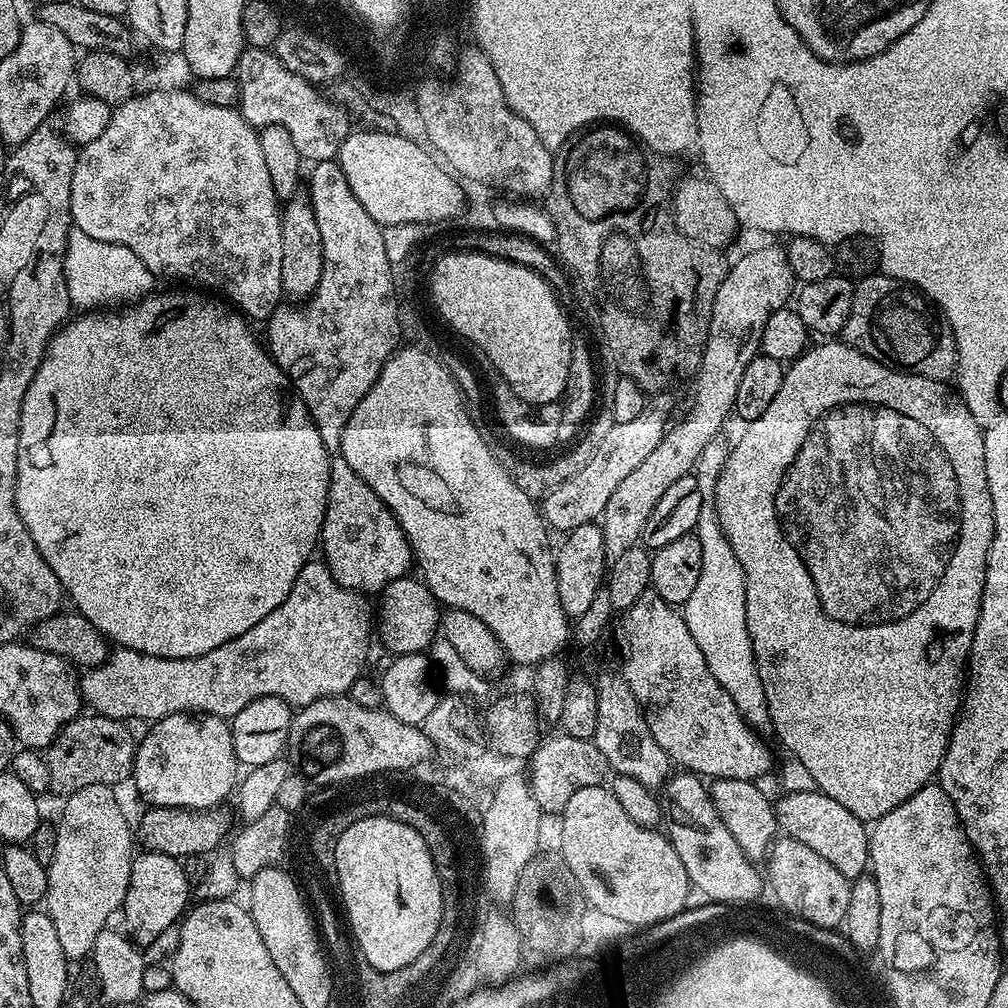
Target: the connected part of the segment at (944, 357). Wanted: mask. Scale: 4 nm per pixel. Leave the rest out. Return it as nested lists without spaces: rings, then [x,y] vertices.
[[[873,274],[855,281],[854,306],[850,306],[850,318],[846,318],[842,340],[862,354],[874,358],[878,363],[887,364],[902,372],[910,372],[913,376],[948,382],[953,379],[958,368],[958,345],[952,333],[951,323],[945,320],[917,289],[905,284],[903,280],[896,280],[893,276]]]

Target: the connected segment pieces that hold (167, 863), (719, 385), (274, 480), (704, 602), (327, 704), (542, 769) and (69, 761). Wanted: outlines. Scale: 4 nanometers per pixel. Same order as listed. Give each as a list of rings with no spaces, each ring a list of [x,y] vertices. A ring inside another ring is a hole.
[[[141,851],[133,859],[129,888],[122,907],[127,935],[137,946],[152,944],[168,927],[175,925],[189,907],[190,885],[184,873],[183,863],[175,856]]]
[[[783,247],[756,248],[731,261],[728,275],[724,277],[722,286],[718,286],[718,294],[714,294],[704,347],[707,356],[704,369],[694,377],[696,397],[692,400],[692,409],[677,428],[675,425],[665,432],[658,447],[614,489],[610,502],[606,502],[606,510],[599,521],[605,561],[614,561],[626,554],[626,550],[641,543],[640,535],[646,526],[646,518],[650,518],[654,506],[658,506],[658,498],[662,498],[662,494],[666,494],[667,488],[678,482],[678,478],[689,475],[695,469],[702,450],[706,450],[711,440],[717,439],[728,415],[733,415],[742,373],[760,352],[762,330],[766,330],[770,314],[785,307],[793,296],[794,277],[788,253]]]
[[[156,290],[156,291],[153,291],[153,292],[152,292],[152,293],[151,293],[151,294],[149,294],[149,295],[147,295],[147,296],[145,296],[145,297],[144,297],[144,299],[143,299],[143,300],[137,300],[137,301],[135,301],[135,303],[133,303],[133,304],[132,304],[132,305],[131,305],[131,306],[124,306],[124,307],[121,307],[121,308],[120,308],[120,309],[119,309],[119,310],[88,310],[88,311],[85,311],[85,312],[84,312],[84,313],[83,313],[83,314],[80,314],[80,317],[78,317],[78,316],[79,316],[79,315],[77,315],[77,316],[76,316],[76,317],[75,317],[75,318],[72,318],[72,319],[69,319],[69,321],[68,321],[68,323],[67,323],[67,324],[65,324],[65,325],[64,325],[64,327],[63,327],[63,328],[61,328],[61,329],[60,329],[60,331],[59,331],[59,332],[57,332],[57,333],[56,333],[56,335],[55,335],[55,336],[53,336],[53,337],[52,337],[52,341],[50,341],[50,343],[49,343],[49,344],[48,344],[48,348],[47,348],[47,349],[46,349],[46,351],[45,351],[45,352],[44,352],[44,360],[43,360],[43,361],[42,361],[42,363],[40,363],[40,365],[39,365],[39,366],[38,366],[38,370],[37,370],[37,371],[36,371],[36,373],[35,373],[35,374],[34,374],[34,378],[33,378],[33,379],[32,379],[32,381],[31,381],[31,382],[30,382],[30,386],[29,386],[29,387],[28,387],[28,389],[27,389],[27,390],[26,390],[26,398],[25,398],[25,399],[24,399],[24,401],[23,401],[23,402],[22,402],[22,414],[21,414],[21,415],[20,415],[20,433],[19,433],[19,434],[18,434],[18,470],[17,470],[17,471],[16,471],[16,509],[17,509],[17,510],[18,510],[18,514],[19,514],[19,515],[20,515],[20,517],[21,517],[21,518],[22,518],[22,522],[23,522],[23,523],[24,523],[24,525],[25,525],[25,526],[26,526],[26,530],[30,530],[30,538],[34,538],[34,546],[38,546],[38,554],[42,554],[42,558],[46,558],[46,562],[47,562],[47,563],[48,563],[48,565],[49,565],[49,566],[50,566],[50,570],[54,570],[54,574],[58,574],[58,582],[59,582],[59,583],[60,583],[60,585],[62,585],[62,586],[63,586],[63,588],[64,588],[64,591],[65,591],[65,593],[66,593],[66,596],[67,596],[67,599],[68,599],[68,600],[69,600],[69,601],[70,601],[70,604],[71,604],[71,600],[72,600],[72,604],[73,604],[73,606],[74,606],[74,607],[76,607],[76,608],[73,608],[73,609],[75,609],[75,611],[76,611],[76,612],[77,612],[77,613],[79,613],[79,615],[82,615],[82,616],[85,616],[85,618],[86,618],[86,619],[88,619],[88,621],[89,621],[89,622],[90,622],[90,623],[91,623],[91,624],[93,624],[93,626],[95,626],[95,627],[96,627],[96,628],[97,628],[97,629],[98,629],[98,630],[99,630],[99,631],[100,631],[100,632],[101,632],[101,634],[102,634],[102,635],[103,635],[103,636],[107,636],[107,637],[108,637],[108,639],[109,639],[109,641],[111,641],[111,643],[112,643],[112,644],[113,644],[113,645],[116,645],[116,646],[119,646],[119,647],[122,647],[122,648],[129,648],[129,649],[130,649],[130,650],[138,650],[138,651],[139,651],[139,652],[141,652],[141,653],[142,653],[142,654],[150,654],[150,655],[151,655],[151,656],[161,656],[161,657],[162,657],[162,658],[174,658],[174,659],[175,659],[175,660],[177,660],[177,659],[178,659],[178,658],[190,658],[190,657],[191,657],[191,656],[201,656],[201,655],[202,655],[202,654],[206,654],[206,653],[207,653],[207,652],[209,652],[209,651],[210,651],[210,650],[214,650],[214,649],[215,649],[215,648],[217,648],[217,647],[218,647],[218,646],[222,646],[222,645],[223,645],[223,644],[225,644],[225,643],[226,643],[226,642],[230,642],[230,641],[231,641],[231,640],[233,640],[233,639],[234,639],[234,638],[238,638],[238,637],[239,637],[239,636],[241,636],[241,635],[242,635],[242,634],[246,634],[246,630],[250,630],[250,629],[251,629],[251,628],[253,628],[253,627],[254,627],[254,625],[255,625],[255,624],[257,624],[257,623],[258,623],[258,622],[262,622],[262,618],[266,618],[266,614],[270,614],[270,613],[271,613],[271,612],[273,612],[273,610],[275,610],[275,608],[277,608],[277,607],[278,607],[278,606],[282,606],[282,602],[283,602],[283,601],[284,601],[284,600],[285,600],[285,598],[286,598],[286,597],[287,597],[287,596],[288,596],[288,595],[289,595],[289,594],[290,594],[290,590],[291,590],[291,589],[292,589],[292,587],[293,587],[293,586],[294,586],[294,582],[295,582],[295,581],[296,581],[296,579],[297,579],[297,578],[298,578],[298,574],[299,574],[299,573],[300,573],[300,571],[301,571],[301,570],[302,570],[302,566],[303,566],[303,565],[304,565],[304,564],[305,564],[305,562],[307,562],[307,561],[308,561],[308,560],[310,560],[310,559],[313,559],[313,556],[314,556],[314,553],[315,553],[315,552],[312,552],[312,551],[314,551],[314,550],[315,550],[315,551],[317,551],[317,548],[318,548],[318,545],[319,545],[319,543],[320,543],[320,531],[321,531],[321,530],[322,530],[322,526],[323,526],[323,525],[324,525],[324,515],[325,515],[325,514],[326,514],[326,506],[327,506],[327,505],[328,505],[328,487],[329,487],[329,486],[330,486],[330,474],[331,474],[331,473],[332,473],[332,461],[331,461],[331,459],[330,459],[330,450],[329,450],[329,448],[328,448],[328,447],[326,447],[326,446],[325,446],[325,444],[324,444],[324,443],[323,443],[323,442],[322,442],[322,434],[318,434],[318,430],[317,430],[317,429],[316,429],[316,427],[315,427],[315,426],[314,426],[314,422],[313,422],[313,421],[312,421],[312,419],[311,419],[311,418],[310,418],[310,414],[309,414],[309,413],[308,413],[308,411],[307,411],[307,410],[306,410],[306,406],[305,406],[305,405],[304,405],[304,403],[303,403],[303,402],[302,402],[302,398],[301,398],[301,397],[300,397],[300,396],[299,396],[299,394],[297,394],[297,393],[296,393],[296,389],[295,389],[295,388],[293,388],[293,386],[292,386],[292,382],[291,382],[291,380],[289,380],[289,378],[288,378],[288,375],[287,375],[287,374],[286,374],[286,373],[285,373],[285,372],[283,372],[283,371],[282,371],[282,369],[280,369],[280,367],[278,367],[278,365],[277,365],[277,364],[276,364],[276,361],[275,361],[275,360],[273,360],[273,359],[272,359],[272,357],[271,357],[271,355],[270,355],[270,353],[269,353],[269,351],[268,351],[268,349],[267,349],[267,347],[265,347],[265,345],[264,345],[264,344],[263,344],[263,343],[261,343],[261,341],[260,341],[260,344],[259,344],[259,342],[258,342],[258,341],[256,341],[256,336],[255,336],[255,334],[254,334],[254,333],[252,333],[252,332],[251,332],[251,330],[250,330],[250,329],[248,329],[248,324],[249,324],[249,321],[248,321],[248,320],[247,320],[247,319],[245,319],[245,317],[244,317],[244,316],[243,316],[243,315],[241,315],[241,313],[240,313],[240,312],[239,312],[239,311],[237,311],[237,309],[236,309],[236,308],[235,308],[235,307],[232,307],[232,306],[229,306],[229,305],[228,305],[228,304],[227,304],[227,303],[225,303],[225,301],[224,301],[224,300],[223,300],[223,299],[220,299],[220,300],[221,300],[221,301],[220,301],[220,300],[211,300],[211,298],[210,298],[210,297],[208,297],[208,296],[204,296],[204,297],[200,297],[200,296],[199,296],[199,294],[198,294],[198,293],[196,293],[196,292],[160,292],[160,291],[161,291],[161,290]]]
[[[706,502],[702,506],[694,535],[702,542],[702,574],[698,574],[694,594],[690,594],[688,601],[682,605],[684,621],[690,634],[694,634],[694,642],[698,642],[698,650],[702,650],[702,658],[706,658],[706,666],[710,674],[714,674],[718,686],[730,694],[734,706],[738,706],[753,729],[767,729],[770,721],[766,690],[756,669],[752,640],[746,626],[746,578],[711,503]]]
[[[348,694],[327,696],[303,705],[293,715],[288,748],[300,759],[299,771],[309,781],[317,780],[316,784],[320,786],[339,785],[340,777],[357,776],[371,769],[412,764],[413,760],[419,760],[420,753],[410,750],[410,746],[418,746],[416,742],[422,733],[417,725],[394,718],[383,707],[358,706],[358,702],[354,702]],[[376,728],[384,734],[380,734],[382,738],[370,740],[370,732]]]
[[[557,734],[549,738],[541,739],[540,744],[534,750],[530,758],[532,764],[532,776],[530,783],[532,793],[536,799],[536,805],[540,807],[541,813],[559,814],[563,812],[566,802],[578,790],[595,784],[603,785],[609,775],[608,760],[598,750],[598,746],[591,739],[570,738],[563,734]]]
[[[81,714],[72,719],[46,752],[51,791],[57,792],[60,798],[67,798],[86,786],[119,786],[124,779],[127,781],[132,774],[132,763],[136,761],[138,743],[128,728],[131,727],[123,720],[95,714]]]

